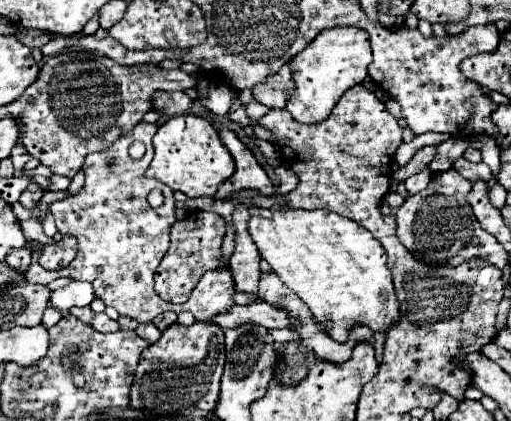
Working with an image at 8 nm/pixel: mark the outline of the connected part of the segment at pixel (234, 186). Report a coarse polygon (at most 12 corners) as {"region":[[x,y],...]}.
{"region":[[218,129],[236,171],[216,197],[240,189],[274,193],[254,153],[232,129]]}

